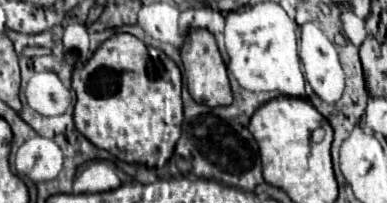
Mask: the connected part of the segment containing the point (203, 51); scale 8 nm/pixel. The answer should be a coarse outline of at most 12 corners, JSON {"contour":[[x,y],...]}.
{"contour":[[190,28],[180,48],[190,96],[232,102],[214,36]]}

